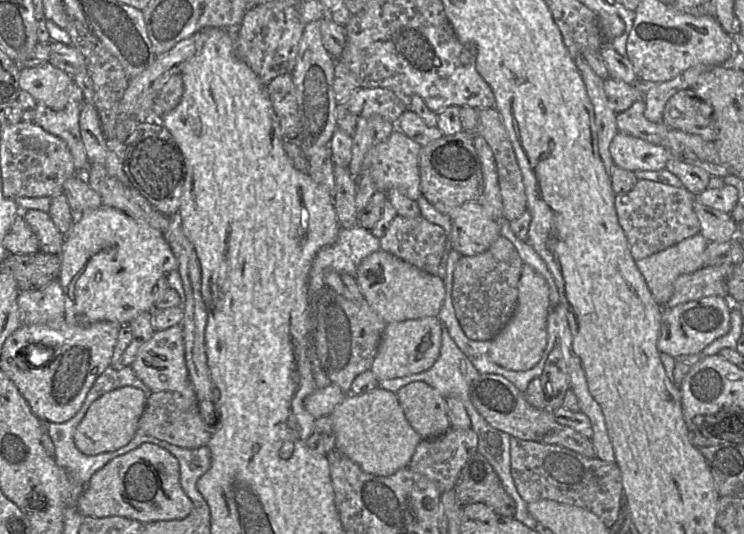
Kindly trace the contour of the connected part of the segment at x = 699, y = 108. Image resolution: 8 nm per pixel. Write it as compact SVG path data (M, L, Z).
M682 90L672 96L665 105L662 122L672 130L700 136L714 142L718 127L712 108L700 101L691 90Z

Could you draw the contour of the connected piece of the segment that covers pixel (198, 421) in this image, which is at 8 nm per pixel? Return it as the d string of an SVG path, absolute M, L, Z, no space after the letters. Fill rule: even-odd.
M147 404L136 432L188 449L207 446L212 433L213 427L202 419L198 406L188 411L169 411Z

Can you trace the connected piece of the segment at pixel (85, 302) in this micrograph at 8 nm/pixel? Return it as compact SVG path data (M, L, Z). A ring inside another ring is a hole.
M99 206L76 217L66 234L58 280L62 286L64 319L72 325L85 326L99 321L110 321L120 326L129 324L143 312L153 311L156 302L169 288L167 276L177 270L177 259L163 234L144 221L131 218L124 212Z

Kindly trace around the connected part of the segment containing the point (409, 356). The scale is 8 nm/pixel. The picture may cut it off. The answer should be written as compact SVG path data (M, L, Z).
M438 316L387 324L370 371L381 381L419 374L430 369L440 354L443 329Z

